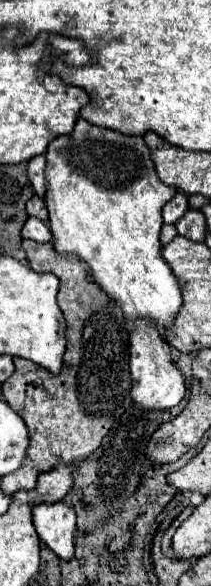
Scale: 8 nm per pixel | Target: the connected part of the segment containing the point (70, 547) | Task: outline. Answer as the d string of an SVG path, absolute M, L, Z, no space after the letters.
M63 501L41 503L33 509L33 525L41 541L59 557L69 559L75 551L75 511Z

